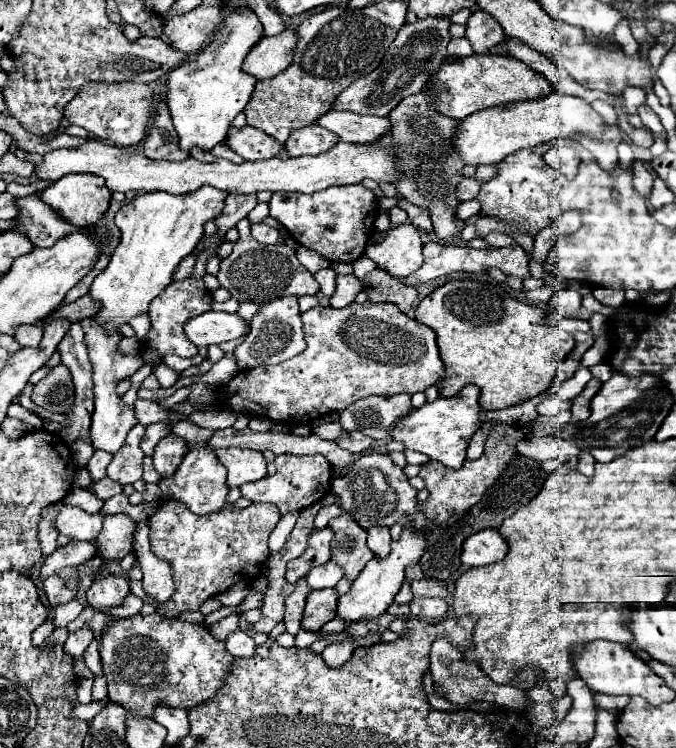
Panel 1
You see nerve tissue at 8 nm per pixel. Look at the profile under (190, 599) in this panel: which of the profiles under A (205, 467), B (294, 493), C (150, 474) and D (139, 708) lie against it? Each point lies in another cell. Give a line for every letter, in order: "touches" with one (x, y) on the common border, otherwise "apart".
A: touches (191, 509)
B: touches (271, 504)
C: apart
D: touches (166, 616)

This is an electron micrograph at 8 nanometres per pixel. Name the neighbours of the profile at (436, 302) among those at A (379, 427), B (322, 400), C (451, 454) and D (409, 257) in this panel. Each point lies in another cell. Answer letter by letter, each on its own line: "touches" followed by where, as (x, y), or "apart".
A: apart
B: touches (436, 345)
C: touches (462, 388)
D: apart

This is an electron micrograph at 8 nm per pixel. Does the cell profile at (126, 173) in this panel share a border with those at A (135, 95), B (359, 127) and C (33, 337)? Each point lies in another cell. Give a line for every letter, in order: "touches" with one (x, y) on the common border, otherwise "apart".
A: touches (113, 144)
B: touches (354, 142)
C: apart

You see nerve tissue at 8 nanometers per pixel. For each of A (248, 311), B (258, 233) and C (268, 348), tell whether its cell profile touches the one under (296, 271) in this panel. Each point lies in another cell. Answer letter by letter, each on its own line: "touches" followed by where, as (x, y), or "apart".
A: touches (250, 301)
B: touches (258, 241)
C: touches (278, 297)

